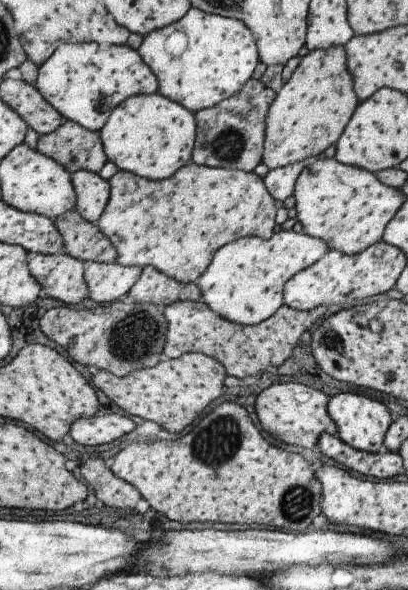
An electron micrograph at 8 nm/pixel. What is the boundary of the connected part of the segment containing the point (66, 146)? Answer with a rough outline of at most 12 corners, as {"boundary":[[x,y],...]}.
{"boundary":[[73,120],[40,135],[36,150],[70,174],[108,162],[100,132]]}

